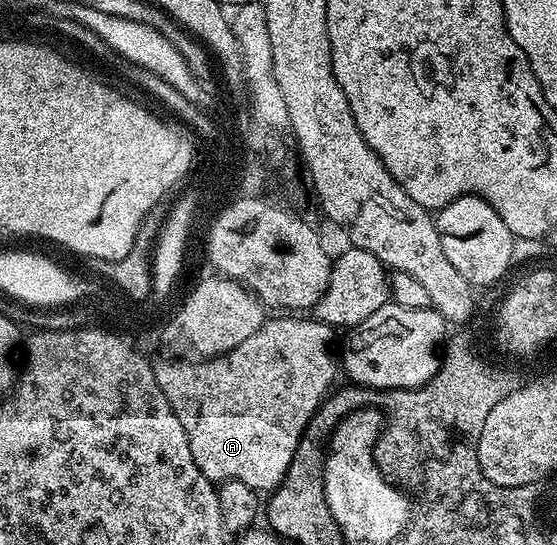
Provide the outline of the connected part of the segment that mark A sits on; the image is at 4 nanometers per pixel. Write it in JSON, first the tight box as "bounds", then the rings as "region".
{"bounds":[154,317,339,493],"region":[[[269,317],[266,318],[265,324],[259,330],[251,333],[251,337],[247,337],[247,341],[235,345],[233,349],[225,351],[221,355],[214,355],[212,359],[186,361],[181,357],[168,357],[169,359],[163,360],[161,364],[158,362],[154,366],[155,381],[159,385],[159,389],[163,389],[163,397],[167,397],[171,409],[175,409],[175,417],[179,417],[179,425],[183,425],[183,433],[187,433],[187,445],[191,445],[191,457],[195,457],[195,465],[199,465],[203,477],[207,477],[215,485],[225,483],[228,479],[243,481],[243,485],[251,485],[251,489],[255,489],[259,493],[272,493],[281,484],[291,465],[291,457],[295,457],[295,449],[303,437],[303,429],[320,407],[322,399],[330,394],[331,388],[334,386],[333,378],[336,377],[337,371],[339,375],[338,360],[335,358],[334,352],[333,355],[329,352],[329,346],[333,343],[333,335],[335,335],[334,328],[313,317],[310,319],[273,319],[273,317]]]}

